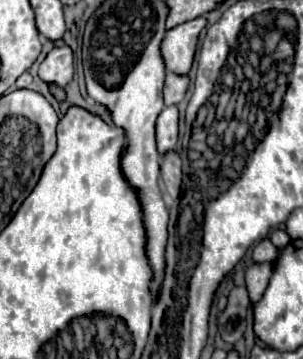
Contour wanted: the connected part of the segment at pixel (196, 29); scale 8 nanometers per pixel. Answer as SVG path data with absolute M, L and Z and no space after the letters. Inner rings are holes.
M197 17L191 21L185 21L173 29L167 31L163 45L161 45L161 53L167 65L167 71L173 73L189 73L191 63L193 63L193 55L197 49L197 39L201 29L207 25L205 17Z

